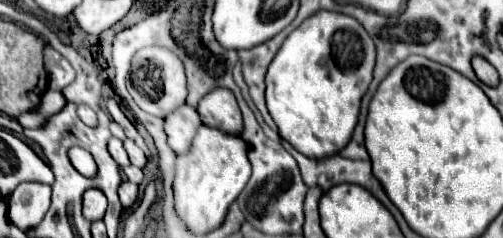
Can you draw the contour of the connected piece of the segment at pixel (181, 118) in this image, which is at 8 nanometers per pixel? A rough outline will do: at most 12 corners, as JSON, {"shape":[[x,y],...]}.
{"shape":[[189,104],[165,118],[175,154],[185,154],[201,118]]}

